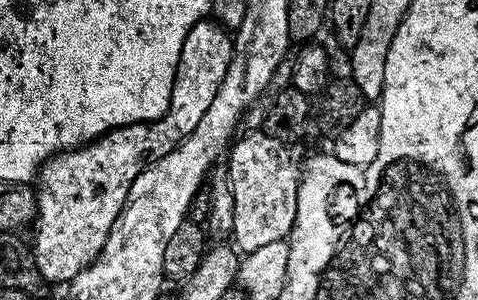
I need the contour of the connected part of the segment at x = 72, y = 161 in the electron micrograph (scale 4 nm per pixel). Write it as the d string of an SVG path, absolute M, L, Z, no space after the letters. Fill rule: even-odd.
M212 19L196 21L187 39L183 39L183 51L177 64L171 99L167 111L161 118L157 121L144 121L134 125L125 125L121 129L113 129L90 144L80 146L72 152L66 151L50 157L41 166L39 180L35 185L37 195L35 230L37 229L37 234L31 237L31 248L39 271L44 275L46 282L72 282L73 278L78 277L100 255L101 248L107 243L107 235L129 197L131 183L135 183L135 179L148 165L163 159L163 155L170 153L184 137L191 135L191 131L195 131L199 119L203 119L207 107L211 107L211 99L215 99L215 91L219 91L219 83L223 83L223 75L227 75L227 67L231 63L232 54L233 38L230 30Z

